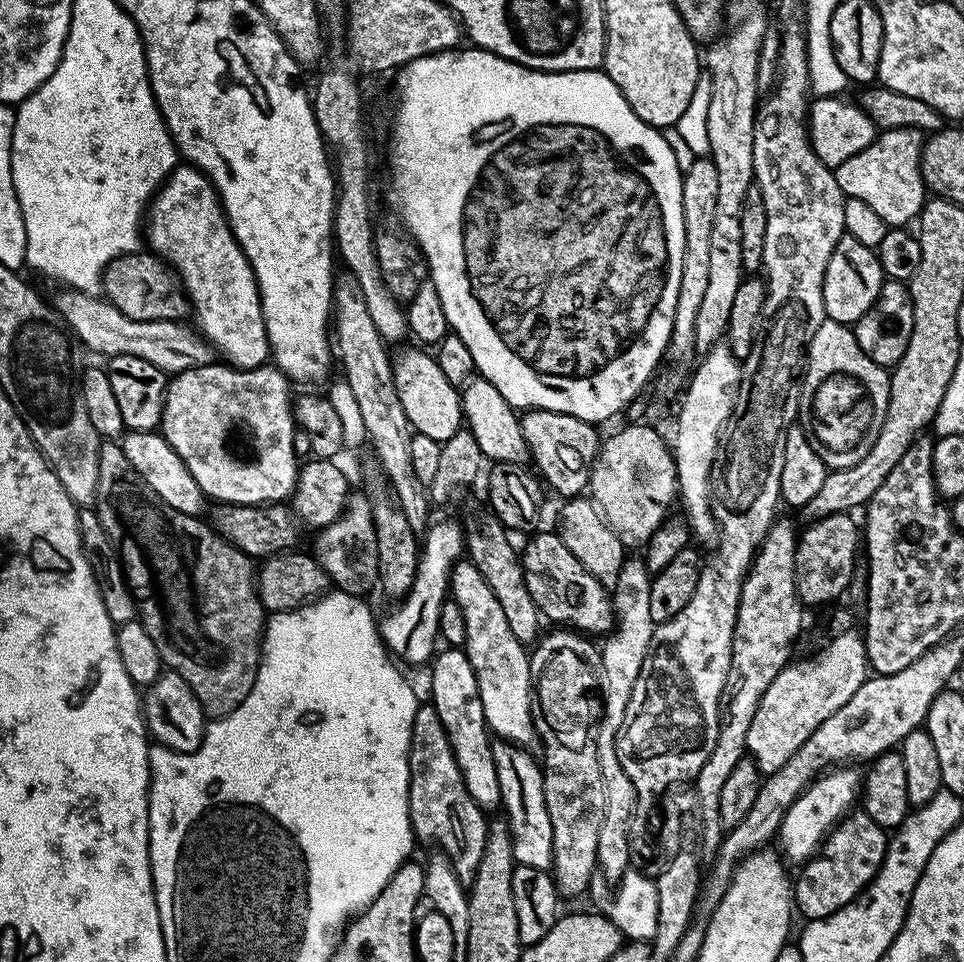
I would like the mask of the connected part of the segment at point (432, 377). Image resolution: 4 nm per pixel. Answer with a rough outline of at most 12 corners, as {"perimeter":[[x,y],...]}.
{"perimeter":[[404,352],[391,370],[408,423],[443,442],[462,396],[439,359]]}

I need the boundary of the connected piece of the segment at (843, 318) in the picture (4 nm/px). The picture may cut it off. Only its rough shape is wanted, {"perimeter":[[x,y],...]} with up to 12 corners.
{"perimeter":[[845,235],[824,275],[824,315],[855,325],[885,282],[880,260]]}

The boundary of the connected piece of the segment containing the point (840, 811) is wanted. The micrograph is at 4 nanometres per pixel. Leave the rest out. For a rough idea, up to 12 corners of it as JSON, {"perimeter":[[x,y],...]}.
{"perimeter":[[848,766],[817,775],[784,811],[785,861],[817,855],[853,807]]}

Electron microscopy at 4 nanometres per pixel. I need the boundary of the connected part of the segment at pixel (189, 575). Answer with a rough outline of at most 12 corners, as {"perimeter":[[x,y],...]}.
{"perimeter":[[116,442],[94,507],[156,579],[161,661],[209,717],[250,694],[253,557],[163,504]]}

